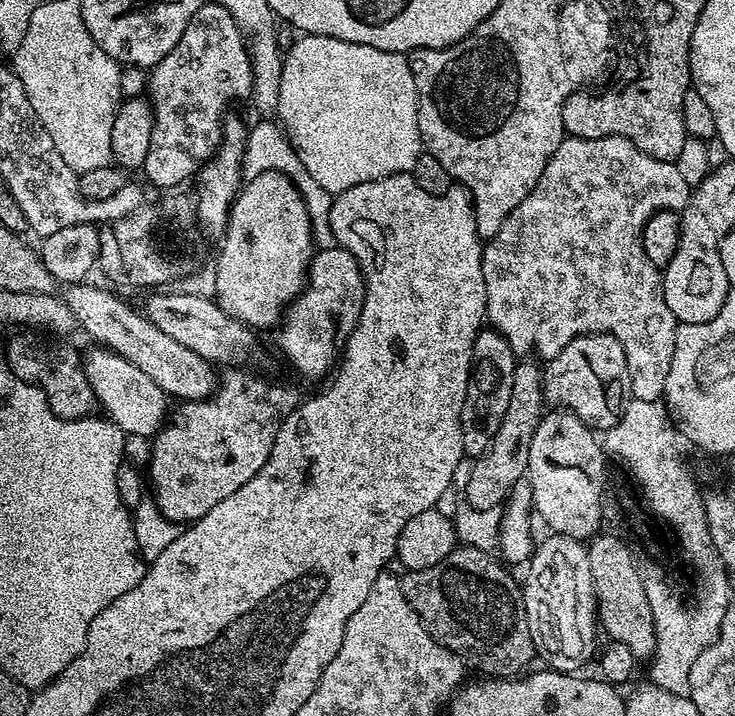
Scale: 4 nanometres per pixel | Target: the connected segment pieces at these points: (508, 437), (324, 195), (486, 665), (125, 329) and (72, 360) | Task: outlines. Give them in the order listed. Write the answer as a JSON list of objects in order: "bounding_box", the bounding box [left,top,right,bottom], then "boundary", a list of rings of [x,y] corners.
[{"bounding_box":[462,358,546,511],"boundary":[[[524,358],[517,363],[511,387],[510,404],[506,409],[506,414],[502,417],[501,428],[494,435],[491,449],[475,461],[473,474],[462,488],[462,494],[465,496],[463,499],[466,504],[476,508],[478,511],[486,511],[491,508],[499,509],[509,499],[512,487],[525,479],[528,463],[530,462],[530,438],[534,438],[534,430],[538,426],[542,409],[546,404],[544,398],[544,374],[541,365],[538,366],[535,362],[537,363],[535,359]]]},{"bounding_box":[243,118,337,249],"boundary":[[[260,118],[257,121],[256,125],[253,126],[252,124],[247,129],[243,175],[248,180],[252,180],[264,171],[278,171],[286,178],[292,180],[306,202],[306,210],[310,214],[310,222],[312,223],[312,239],[315,247],[317,249],[337,247],[334,230],[330,230],[330,210],[332,209],[333,193],[322,190],[322,186],[318,186],[318,182],[314,182],[314,178],[310,178],[306,166],[302,166],[294,146],[288,140],[288,133],[284,131],[283,127],[275,119]]]},{"bounding_box":[400,546,536,678],"boundary":[[[457,546],[442,562],[417,572],[405,571],[400,576],[402,594],[418,614],[426,630],[446,650],[463,660],[469,669],[477,668],[488,678],[516,678],[536,656],[536,647],[526,618],[524,590],[519,579],[508,573],[509,569],[495,555],[487,551]]]},{"bounding_box":[67,282,218,402],"boundary":[[[92,282],[71,285],[67,292],[68,305],[82,332],[84,328],[86,335],[96,339],[93,341],[97,345],[108,348],[111,352],[117,352],[119,356],[126,358],[126,362],[138,366],[138,370],[142,370],[142,374],[146,374],[153,382],[158,382],[158,386],[162,386],[162,390],[170,398],[176,399],[177,396],[177,401],[180,402],[203,402],[216,391],[218,387],[217,369],[198,354],[194,354],[194,350],[182,346],[182,342],[174,342],[174,338],[170,338],[170,334],[162,334],[162,330],[158,330],[158,326],[154,326],[147,316],[139,311],[132,312],[124,301],[119,300],[104,288],[95,288]]]},{"bounding_box":[2,330,97,420],"boundary":[[[20,330],[8,340],[2,352],[8,368],[22,382],[34,384],[46,394],[46,402],[54,414],[63,420],[83,420],[93,415],[97,407],[96,395],[84,373],[81,353],[75,352],[68,342],[61,342],[48,334],[36,330]]]}]

